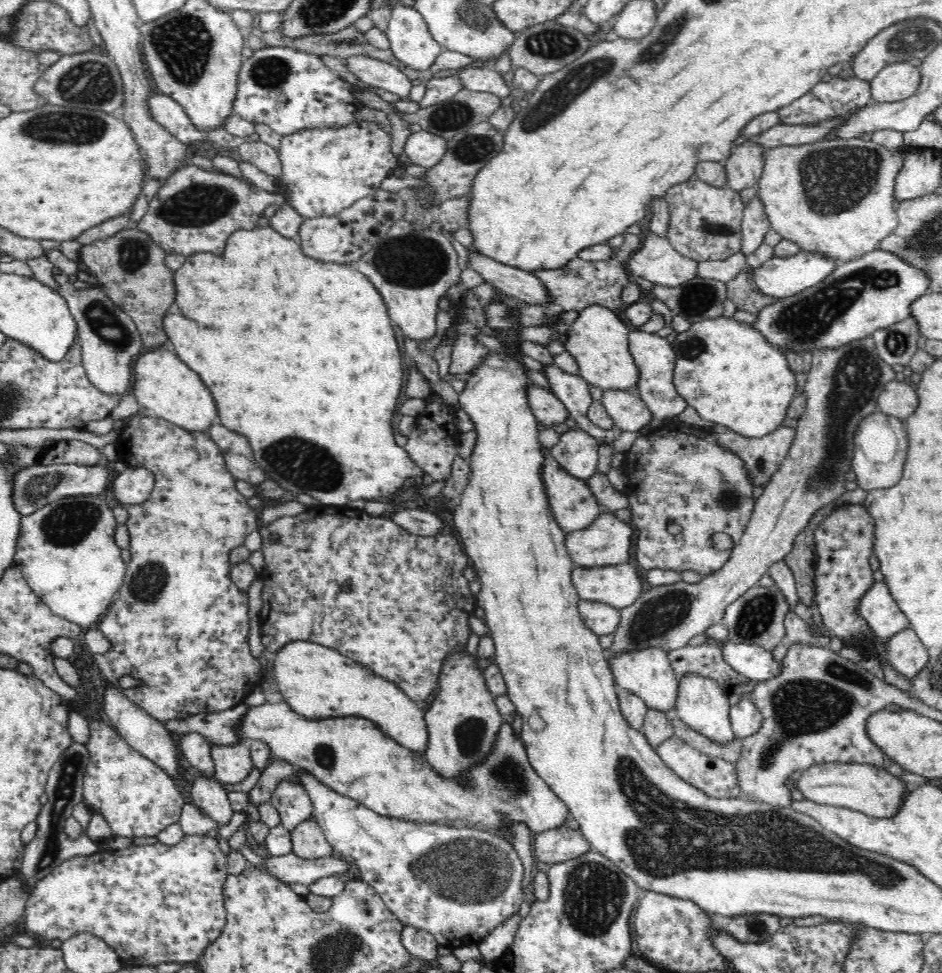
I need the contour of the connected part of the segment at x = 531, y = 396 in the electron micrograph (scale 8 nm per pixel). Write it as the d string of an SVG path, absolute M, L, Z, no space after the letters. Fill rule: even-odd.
M528 384L527 400L532 408L532 414L544 424L544 428L550 428L552 424L564 424L570 417L567 409L551 392L536 384Z

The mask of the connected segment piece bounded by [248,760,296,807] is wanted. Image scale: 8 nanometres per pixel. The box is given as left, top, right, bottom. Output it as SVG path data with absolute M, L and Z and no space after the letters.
M276 760L267 766L266 770L261 769L257 783L248 792L249 798L255 807L259 807L262 803L270 802L277 786L292 778L295 767L285 760Z

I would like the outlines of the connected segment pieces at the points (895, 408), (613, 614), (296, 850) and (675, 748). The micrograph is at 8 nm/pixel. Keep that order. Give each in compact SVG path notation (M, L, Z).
M895 378L883 387L883 392L876 401L878 411L904 420L916 410L918 404L916 391L902 379Z
M578 600L576 611L586 626L598 636L608 636L618 628L619 610L601 601Z
M310 818L298 822L291 832L293 854L310 859L333 857L334 851L327 842L321 827Z
M668 736L662 740L656 748L663 761L672 768L682 780L704 789L706 793L714 797L741 797L742 792L738 786L737 769L731 761L725 761L722 757L710 756L696 749L693 745L682 740L680 736Z

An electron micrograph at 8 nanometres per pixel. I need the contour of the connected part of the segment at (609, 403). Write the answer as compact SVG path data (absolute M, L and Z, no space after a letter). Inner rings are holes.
M620 390L603 392L603 400L600 402L614 419L614 424L620 428L620 431L640 432L652 425L652 411L648 409L640 396Z

